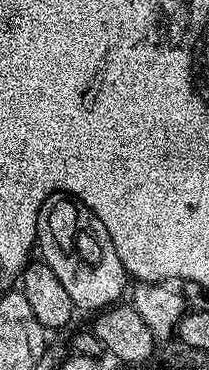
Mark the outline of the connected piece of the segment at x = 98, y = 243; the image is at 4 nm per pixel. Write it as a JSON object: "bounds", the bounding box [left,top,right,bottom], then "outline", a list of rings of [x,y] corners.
{"bounds":[36,194,127,314],"outline":[[[54,194],[45,199],[37,219],[36,247],[39,252],[41,248],[40,259],[51,266],[51,271],[67,289],[74,309],[96,314],[114,307],[124,292],[126,295],[127,273],[123,262],[119,262],[119,254],[115,254],[115,242],[111,242],[107,226],[74,196]]]}

